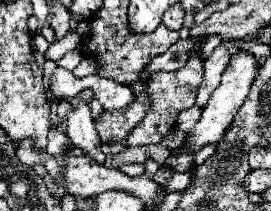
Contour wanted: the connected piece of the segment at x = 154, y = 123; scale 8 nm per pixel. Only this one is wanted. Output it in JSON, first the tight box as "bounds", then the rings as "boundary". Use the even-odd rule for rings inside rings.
{"bounds":[126,57,204,147],"boundary":[[[200,57],[188,59],[188,63],[182,69],[178,69],[178,71],[158,71],[158,73],[152,73],[148,77],[148,89],[146,89],[148,99],[150,99],[150,109],[144,115],[144,119],[140,121],[140,125],[136,125],[136,129],[132,129],[132,133],[128,135],[128,141],[126,141],[128,147],[160,143],[166,137],[166,133],[170,129],[174,129],[178,113],[194,105],[196,91],[198,91],[198,85],[202,81],[202,75],[204,75],[204,69],[202,69]]]}

